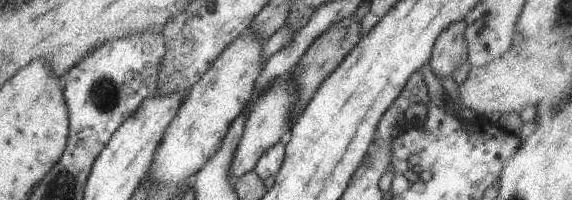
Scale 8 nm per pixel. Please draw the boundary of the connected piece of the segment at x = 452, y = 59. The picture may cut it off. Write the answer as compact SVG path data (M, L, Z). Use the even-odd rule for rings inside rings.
M461 18L438 35L428 61L434 75L451 76L467 61L466 27L465 19Z

